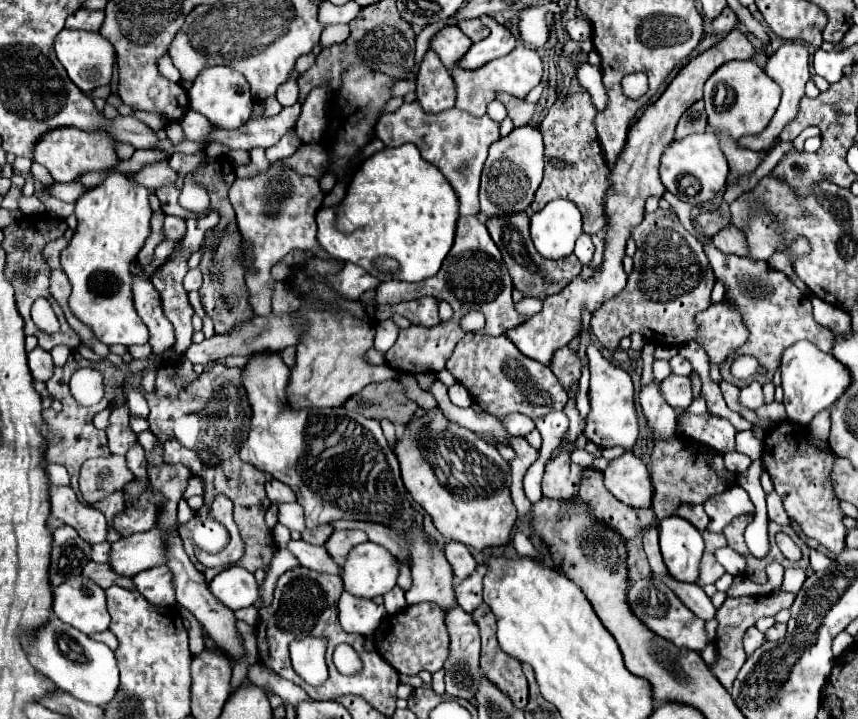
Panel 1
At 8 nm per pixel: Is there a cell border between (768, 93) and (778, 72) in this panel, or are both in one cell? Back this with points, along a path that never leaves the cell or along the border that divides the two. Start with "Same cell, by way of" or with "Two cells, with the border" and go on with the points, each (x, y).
Two cells, with the border (761, 132), (771, 123), (775, 112), (778, 110), (782, 96), (779, 85), (776, 85), (776, 82), (773, 82), (765, 74), (764, 70)

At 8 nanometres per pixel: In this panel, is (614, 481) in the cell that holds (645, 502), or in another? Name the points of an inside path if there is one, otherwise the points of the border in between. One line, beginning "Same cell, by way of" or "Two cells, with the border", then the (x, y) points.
Same cell, by way of (630, 487)

